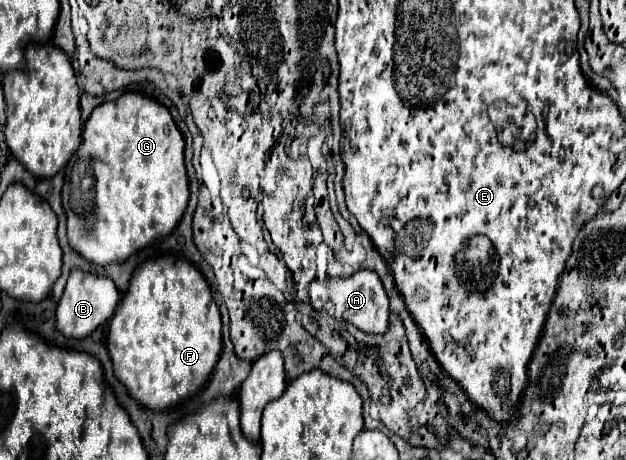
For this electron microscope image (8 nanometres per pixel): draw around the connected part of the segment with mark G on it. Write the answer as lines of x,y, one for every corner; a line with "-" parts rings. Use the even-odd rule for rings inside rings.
126,92
114,102
98,106
84,124
82,144
64,170
62,206
68,216
68,242
96,266
124,262
156,238
168,236
188,204
188,176
184,168
184,138
170,110
146,94

